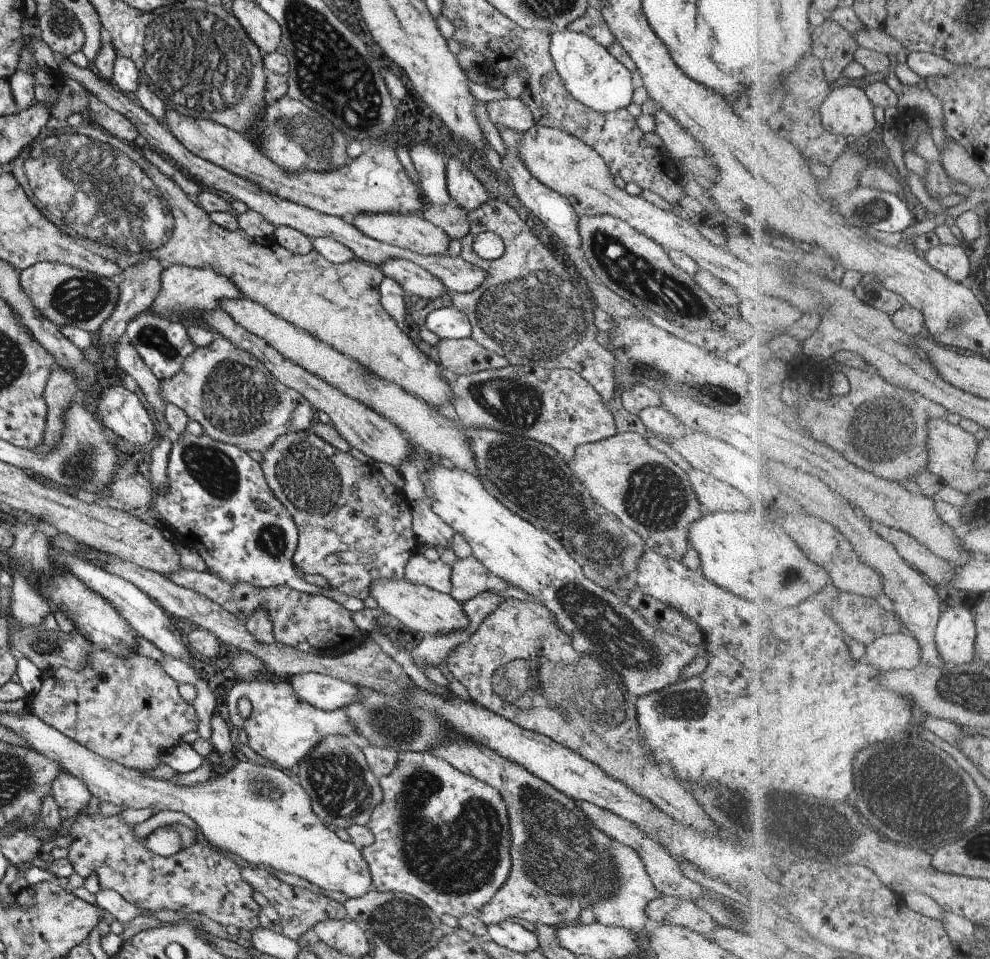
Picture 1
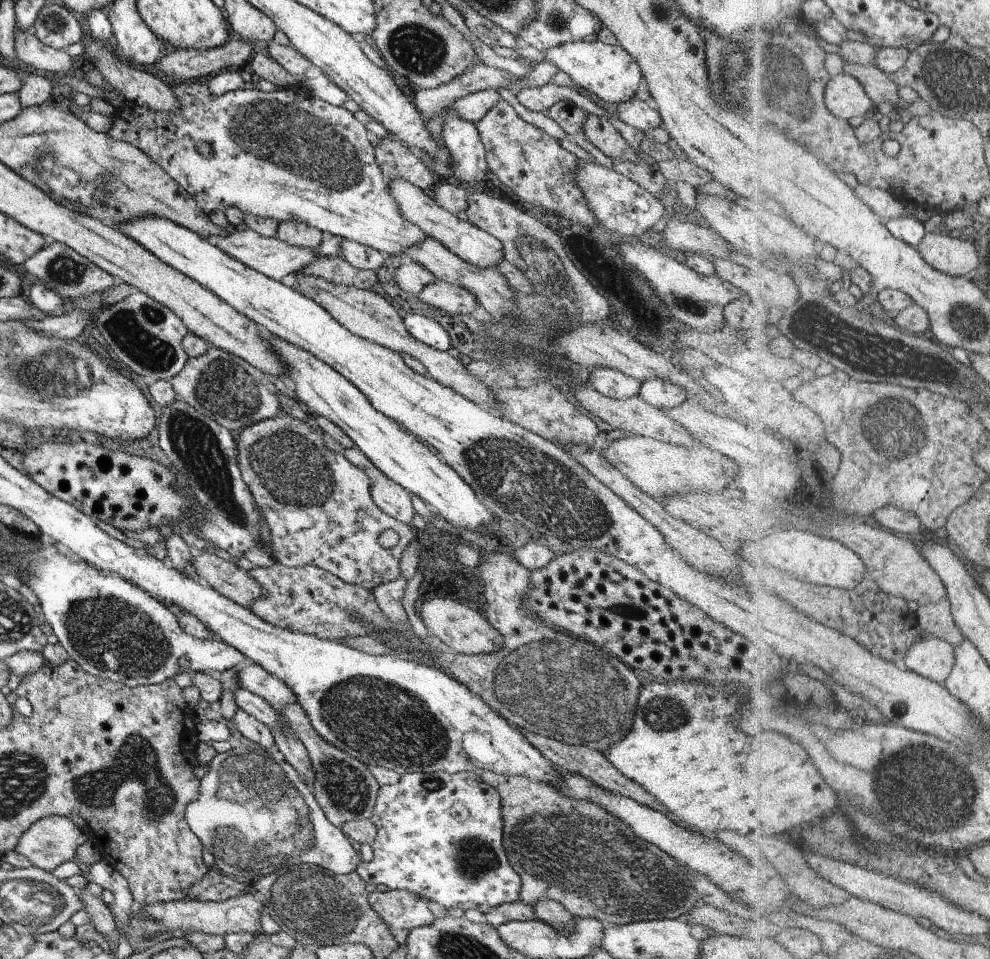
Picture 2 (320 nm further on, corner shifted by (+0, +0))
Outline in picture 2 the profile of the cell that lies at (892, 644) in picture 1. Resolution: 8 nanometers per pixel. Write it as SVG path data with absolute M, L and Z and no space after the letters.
M927 634L922 642L913 644L905 654L907 668L945 684L956 665L955 646L935 635Z

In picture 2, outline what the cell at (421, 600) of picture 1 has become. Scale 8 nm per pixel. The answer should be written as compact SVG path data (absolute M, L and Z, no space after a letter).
M436 598L422 603L419 608L419 618L429 634L436 636L457 653L463 655L490 655L502 648L501 633L492 627L483 614L459 604L451 598Z

